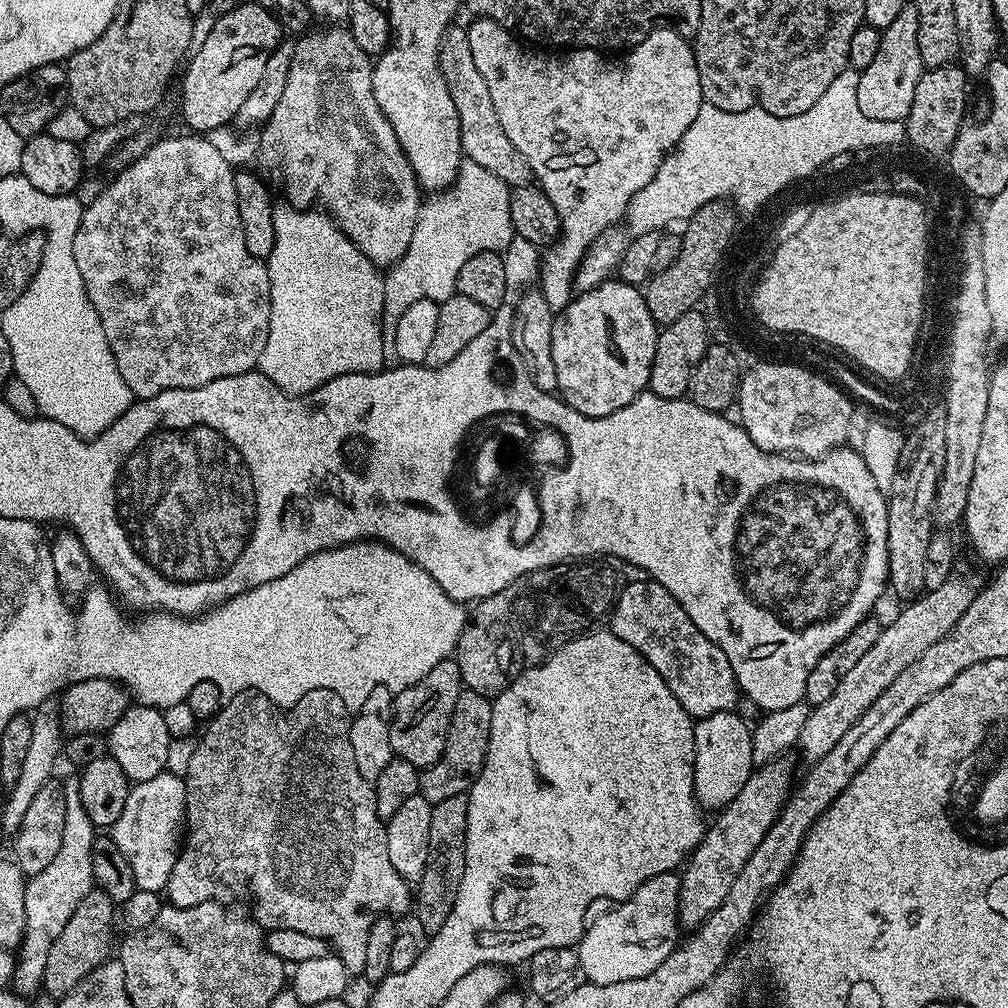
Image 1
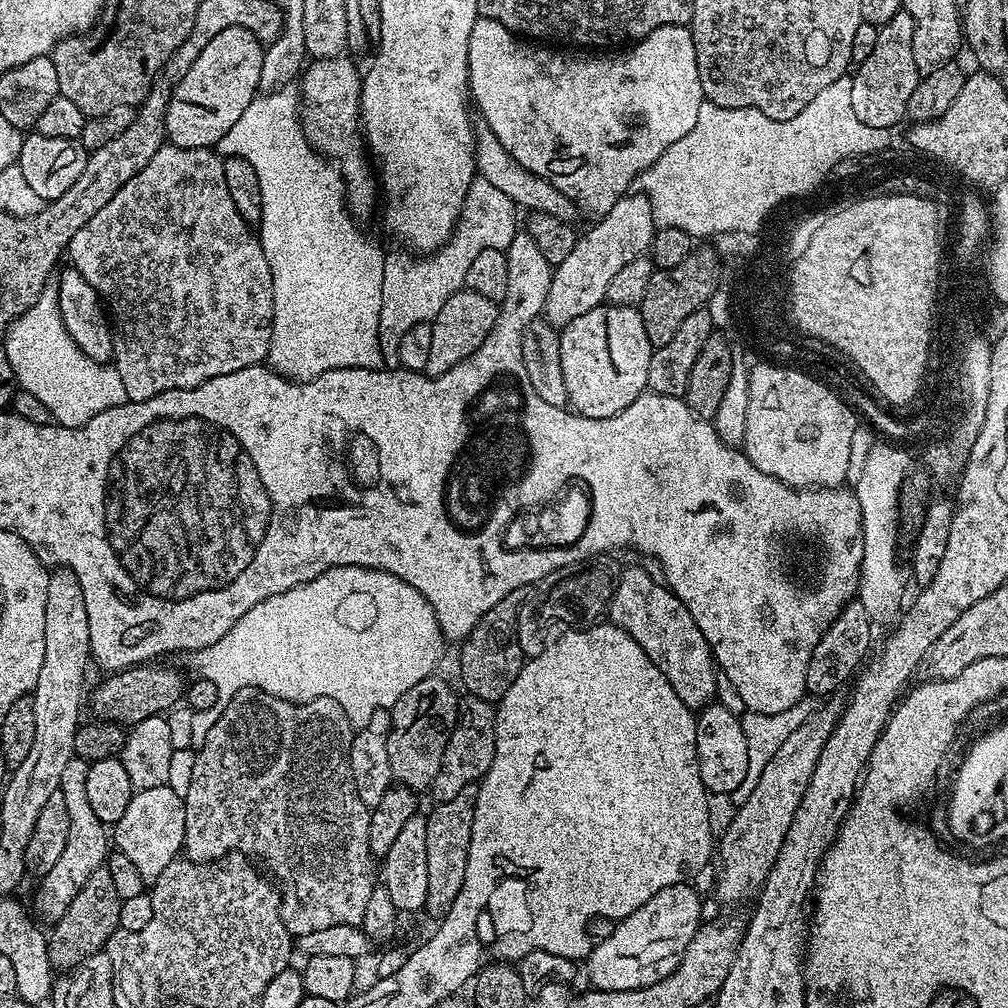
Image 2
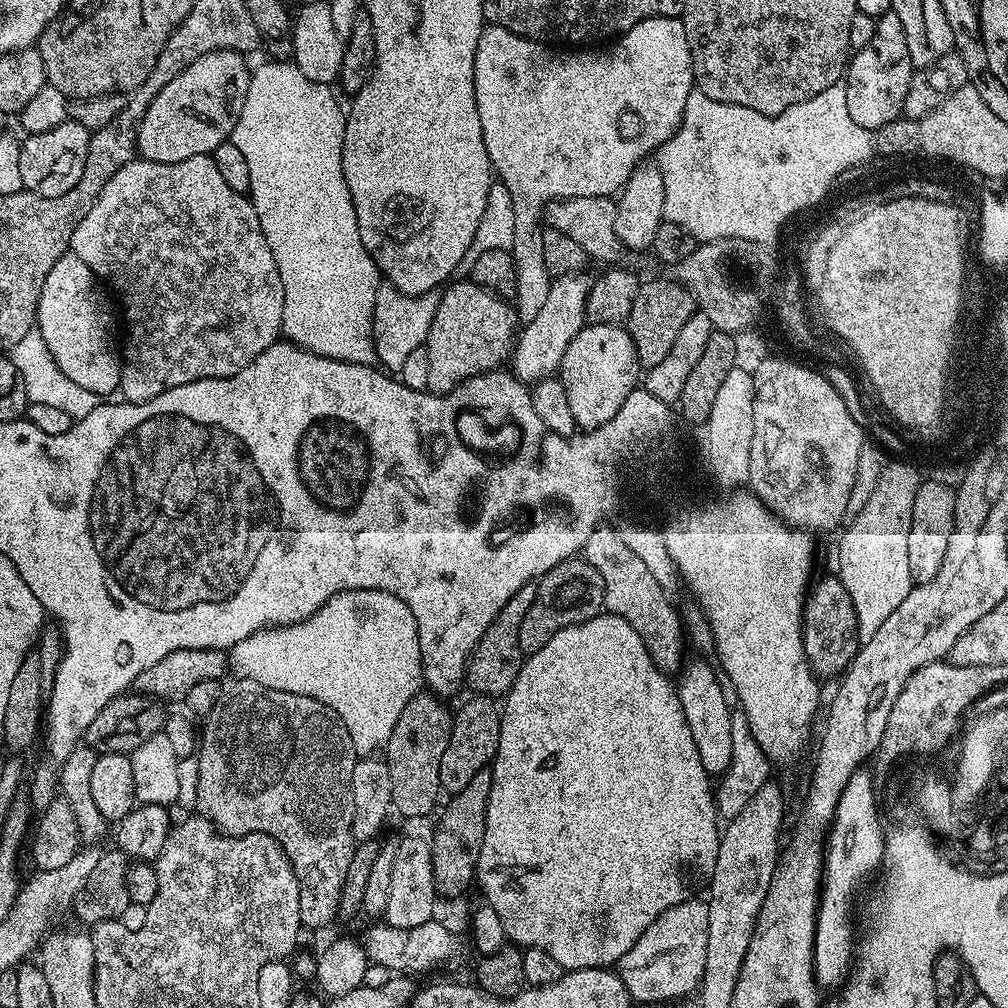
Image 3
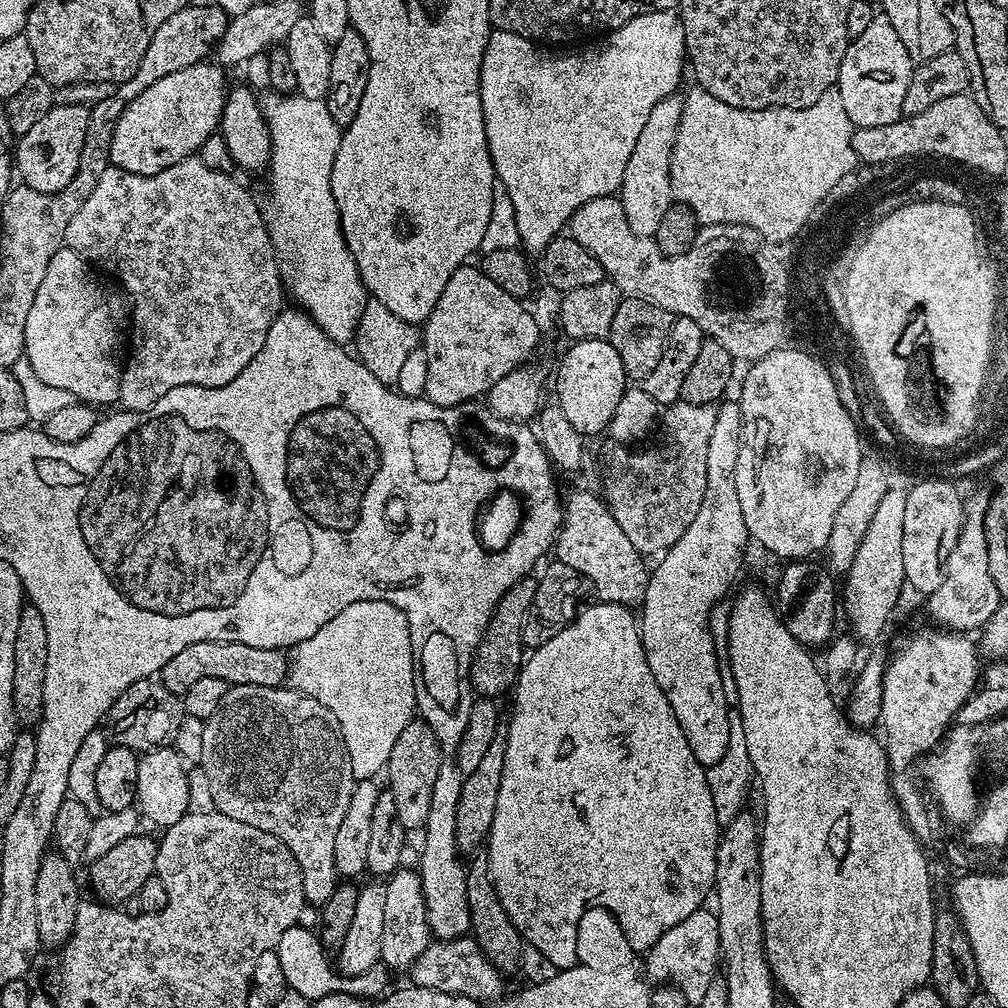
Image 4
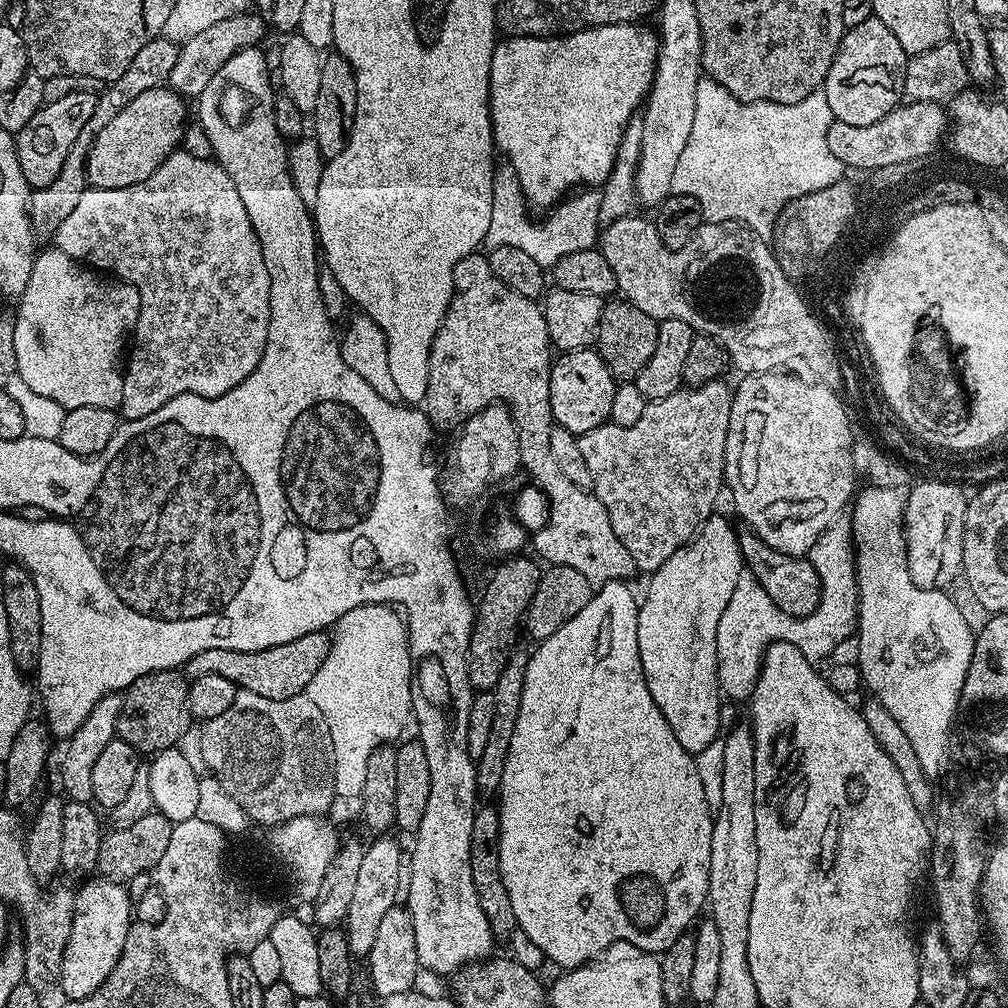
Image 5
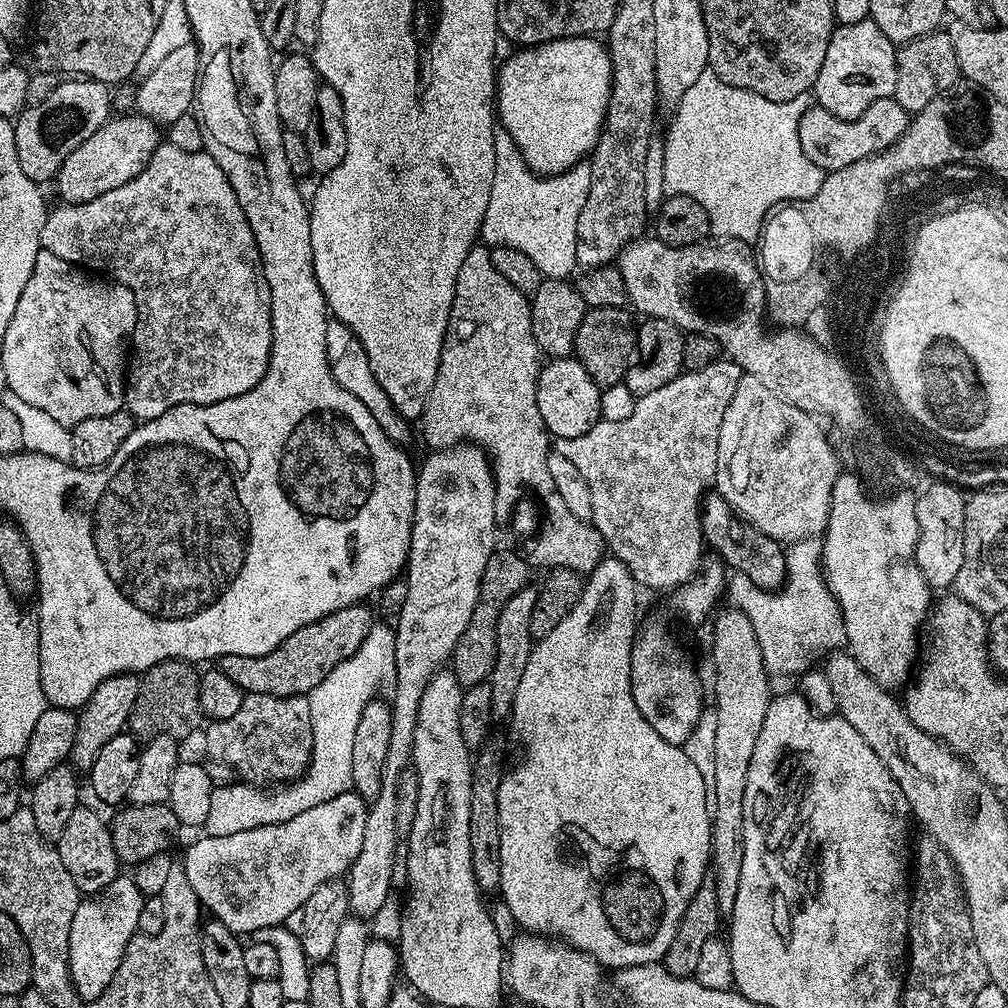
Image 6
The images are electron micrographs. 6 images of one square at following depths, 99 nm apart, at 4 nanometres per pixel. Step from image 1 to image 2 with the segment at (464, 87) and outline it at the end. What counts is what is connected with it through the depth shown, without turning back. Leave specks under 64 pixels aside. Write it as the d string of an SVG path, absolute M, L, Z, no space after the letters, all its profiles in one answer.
M477 123L474 131L476 133L476 170L479 179L498 186L498 190L502 190L502 194L506 194L506 198L515 202L517 209L528 208L529 213L541 212L542 214L551 214L553 218L559 220L575 221L574 218L576 214L578 215L575 201L564 194L562 190L558 190L558 187L552 185L550 181L542 179L541 176L535 176L530 170L526 170L526 166L519 164L502 146L502 142L498 142L494 130L490 130L488 124Z

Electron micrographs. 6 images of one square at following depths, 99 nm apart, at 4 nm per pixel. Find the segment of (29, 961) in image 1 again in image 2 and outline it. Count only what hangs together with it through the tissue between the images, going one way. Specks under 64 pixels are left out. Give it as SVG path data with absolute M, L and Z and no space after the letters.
M74 758L66 762L62 769L60 793L66 798L66 811L70 817L70 831L66 837L66 847L58 857L58 863L39 881L40 890L36 894L36 908L40 911L41 921L55 922L66 914L66 906L74 902L74 894L86 886L86 878L94 874L94 870L105 867L110 851L110 832L94 814L86 795L86 774L89 761Z

